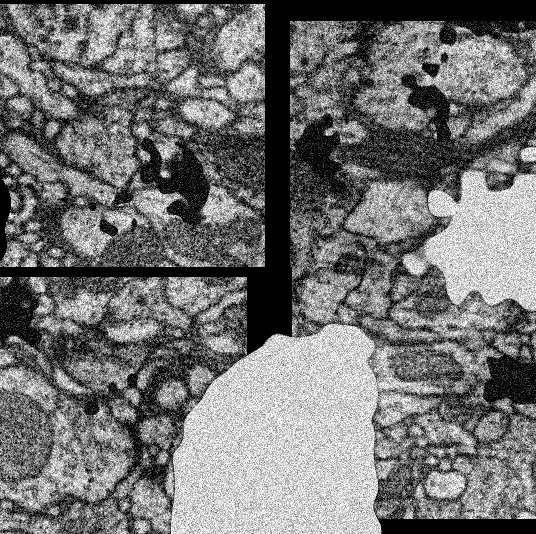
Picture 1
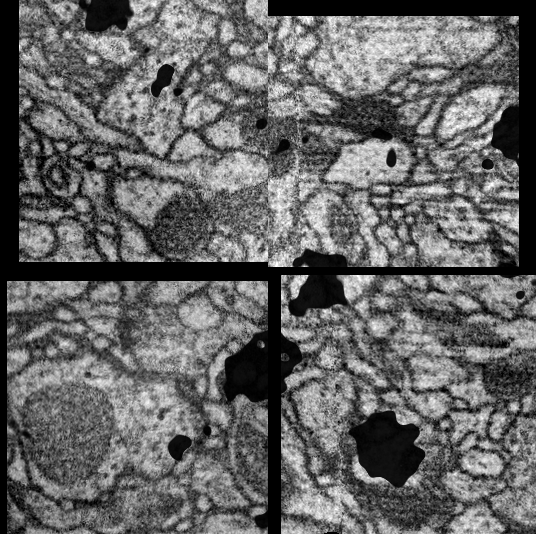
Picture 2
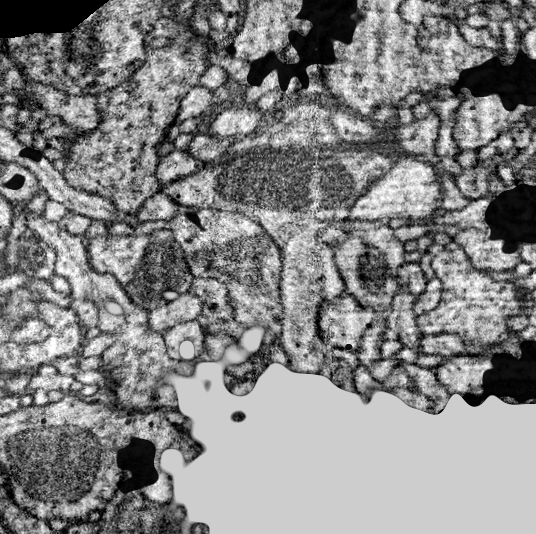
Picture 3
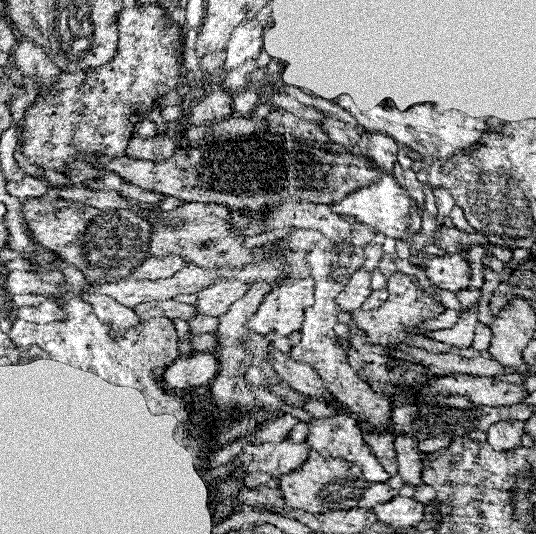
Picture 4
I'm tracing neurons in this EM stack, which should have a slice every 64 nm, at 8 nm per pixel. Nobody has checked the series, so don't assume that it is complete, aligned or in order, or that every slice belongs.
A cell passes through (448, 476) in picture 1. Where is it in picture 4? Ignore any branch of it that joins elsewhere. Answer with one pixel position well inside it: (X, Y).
(401, 513)

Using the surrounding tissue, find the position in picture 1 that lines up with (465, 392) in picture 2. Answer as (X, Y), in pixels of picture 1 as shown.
(421, 421)

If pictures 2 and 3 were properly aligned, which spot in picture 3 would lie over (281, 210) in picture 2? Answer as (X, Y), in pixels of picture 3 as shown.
(300, 248)

